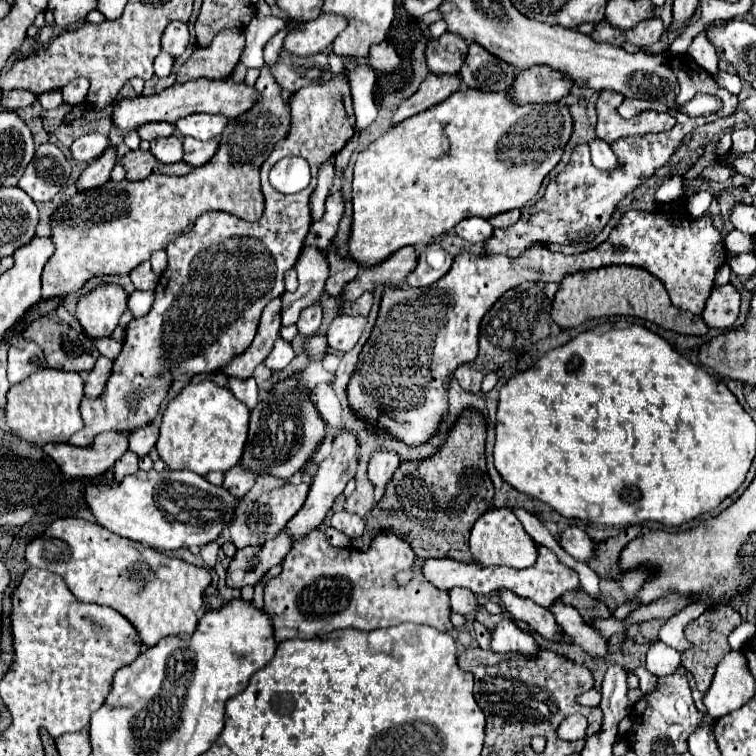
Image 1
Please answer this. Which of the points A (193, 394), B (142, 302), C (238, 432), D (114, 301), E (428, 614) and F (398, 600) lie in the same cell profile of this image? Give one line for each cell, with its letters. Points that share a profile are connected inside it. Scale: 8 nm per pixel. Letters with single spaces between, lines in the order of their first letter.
A C
B
D
E F

